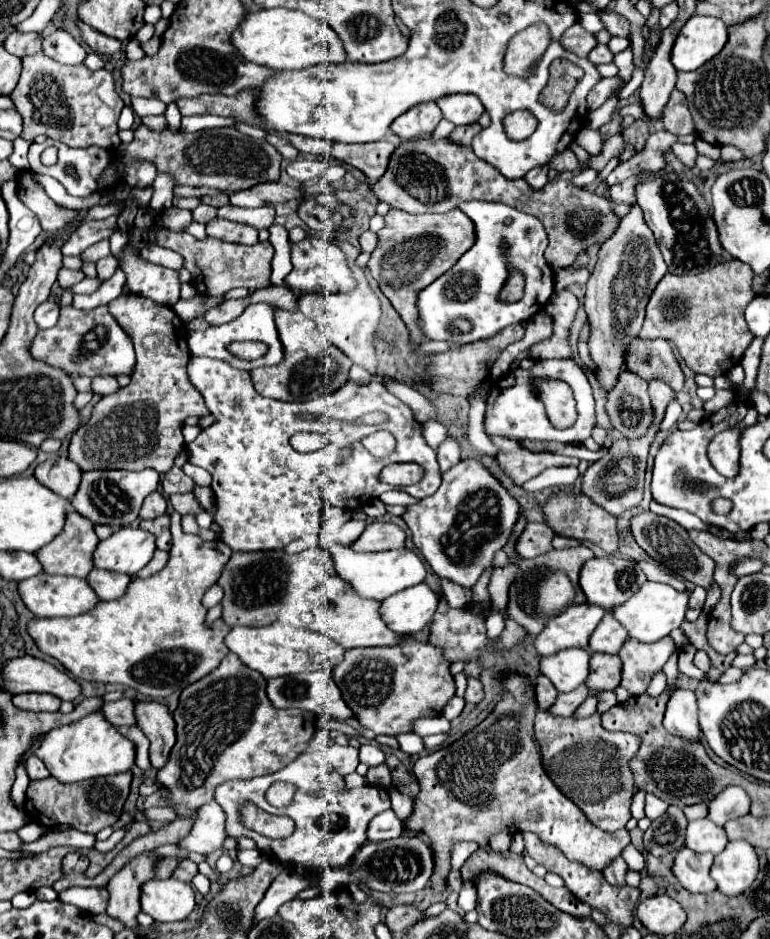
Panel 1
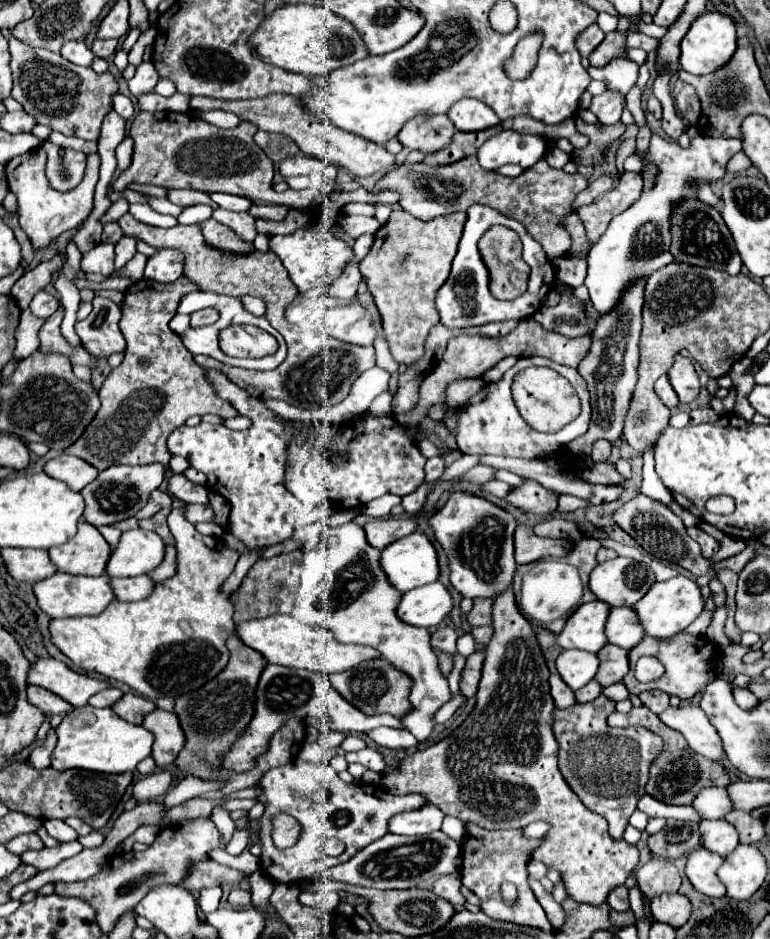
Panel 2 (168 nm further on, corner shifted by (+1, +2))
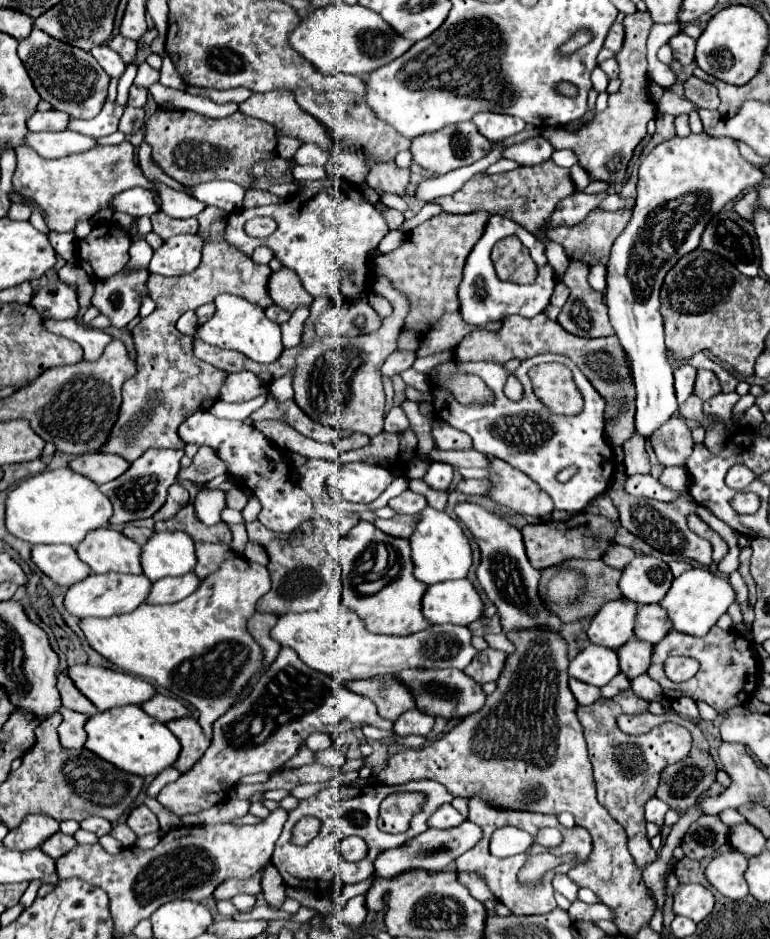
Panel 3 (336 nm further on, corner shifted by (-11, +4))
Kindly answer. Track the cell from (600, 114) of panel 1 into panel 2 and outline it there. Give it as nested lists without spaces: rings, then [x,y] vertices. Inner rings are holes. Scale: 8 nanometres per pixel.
[[[620,57],[612,59],[612,63],[608,63],[606,67],[590,67],[588,73],[592,75],[592,79],[604,81],[606,89],[620,91],[622,95],[626,95],[636,83],[638,65],[626,57]]]

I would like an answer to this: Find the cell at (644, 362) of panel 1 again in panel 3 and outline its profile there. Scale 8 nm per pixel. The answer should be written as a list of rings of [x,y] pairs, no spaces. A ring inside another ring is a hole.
[[[698,371],[694,393],[696,393],[702,401],[712,399],[712,397],[714,397],[714,395],[718,395],[720,391],[722,391],[720,381],[718,381],[718,377],[716,377],[712,371]]]

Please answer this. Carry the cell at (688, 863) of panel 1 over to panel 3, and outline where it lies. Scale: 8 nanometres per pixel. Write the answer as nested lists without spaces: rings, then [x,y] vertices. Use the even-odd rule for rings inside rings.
[[[728,851],[710,861],[706,877],[724,897],[742,899],[748,895],[748,883],[744,881],[746,867],[748,857],[738,851]]]

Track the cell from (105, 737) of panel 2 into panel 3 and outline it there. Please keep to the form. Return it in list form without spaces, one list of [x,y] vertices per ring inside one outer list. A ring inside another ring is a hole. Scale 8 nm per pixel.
[[[136,705],[114,707],[100,715],[90,717],[86,723],[86,733],[88,733],[88,741],[84,745],[86,749],[110,761],[118,769],[124,769],[140,777],[162,773],[164,769],[174,765],[180,753],[180,741],[174,737],[174,733],[168,731],[164,723],[146,715]]]

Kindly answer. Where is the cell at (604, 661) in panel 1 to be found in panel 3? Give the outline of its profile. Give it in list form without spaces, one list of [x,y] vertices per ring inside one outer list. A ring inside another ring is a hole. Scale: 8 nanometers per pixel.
[[[630,639],[626,645],[622,645],[618,649],[620,671],[624,671],[624,675],[628,675],[630,679],[646,673],[648,665],[652,661],[652,649],[654,649],[654,645],[648,641]]]

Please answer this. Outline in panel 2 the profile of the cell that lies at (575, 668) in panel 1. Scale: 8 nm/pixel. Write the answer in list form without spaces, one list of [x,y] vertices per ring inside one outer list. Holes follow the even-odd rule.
[[[578,649],[562,651],[556,659],[556,669],[564,683],[576,691],[594,679],[598,671],[598,657],[594,653]]]

